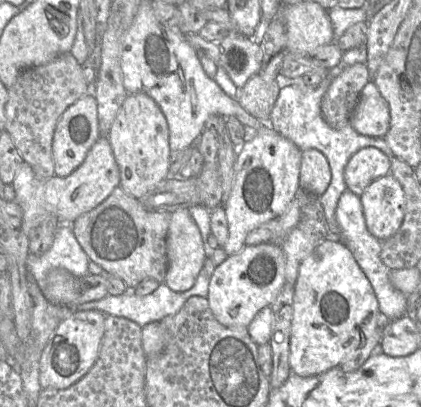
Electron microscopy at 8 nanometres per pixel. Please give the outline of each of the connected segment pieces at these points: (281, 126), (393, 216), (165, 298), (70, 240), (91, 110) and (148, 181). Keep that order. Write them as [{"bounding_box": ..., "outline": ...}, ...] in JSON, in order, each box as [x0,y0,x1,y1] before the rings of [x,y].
[{"bounding_box":[268,75,393,188],"outline":[[[282,75],[277,77],[279,94],[273,105],[268,124],[279,134],[291,140],[301,150],[316,149],[320,151],[329,163],[333,172],[334,188],[339,184],[339,166],[345,167],[348,159],[357,151],[365,147],[375,147],[389,157],[393,153],[385,140],[376,137],[365,136],[358,133],[352,124],[347,123],[342,129],[331,128],[322,117],[321,98],[326,92],[328,79],[316,88],[310,88],[299,78],[286,78]]]},{"bounding_box":[361,174,405,241],"outline":[[[391,174],[373,181],[361,194],[366,226],[378,240],[385,241],[400,228],[405,213],[405,194]]]},{"bounding_box":[70,268,210,326],"outline":[[[204,268],[199,273],[196,278],[195,284],[191,289],[184,292],[176,292],[166,285],[166,283],[160,283],[159,287],[148,295],[137,295],[132,290],[128,290],[126,293],[114,296],[108,294],[102,299],[95,300],[88,303],[83,303],[81,305],[70,307],[74,309],[74,312],[84,311],[84,310],[96,310],[102,312],[106,315],[113,315],[117,317],[124,317],[130,319],[139,326],[145,326],[147,322],[160,321],[164,317],[172,316],[176,314],[184,305],[184,303],[192,296],[202,296],[206,297],[208,295],[210,277],[204,271]]]},{"bounding_box":[27,223,89,291],"outline":[[[61,223],[52,246],[43,255],[29,254],[27,273],[37,282],[43,291],[48,274],[56,268],[64,268],[76,277],[89,274],[89,257],[77,241],[72,223]]]},{"bounding_box":[52,93,99,177],"outline":[[[86,93],[65,110],[56,125],[52,142],[55,175],[67,177],[74,172],[99,138],[97,102],[92,95]]]},{"bounding_box":[108,93,170,199],"outline":[[[145,93],[129,94],[108,133],[120,171],[120,188],[141,199],[170,177],[169,128],[159,105]]]}]

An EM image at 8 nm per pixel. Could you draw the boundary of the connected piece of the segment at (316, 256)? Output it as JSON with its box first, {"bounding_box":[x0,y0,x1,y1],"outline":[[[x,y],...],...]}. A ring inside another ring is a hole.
{"bounding_box":[289,238,380,377],"outline":[[[339,238],[323,239],[301,262],[294,285],[289,355],[292,373],[310,377],[339,366],[366,335],[374,333],[380,313],[373,287],[349,248]]]}

